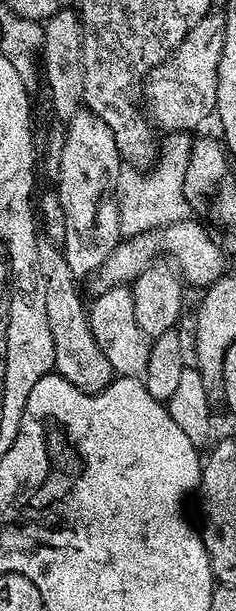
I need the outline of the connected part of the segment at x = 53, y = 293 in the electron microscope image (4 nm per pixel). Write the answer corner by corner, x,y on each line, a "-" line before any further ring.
40,236
37,243
37,263
45,279
45,315
49,315
49,332
53,335
54,372
69,379
69,383
81,391
99,393
113,380
113,370
109,359
105,359
101,347
97,347
93,339
87,318
89,309
85,301
83,305
83,297
79,294
80,282
73,275
69,263
65,263
62,248
45,236

